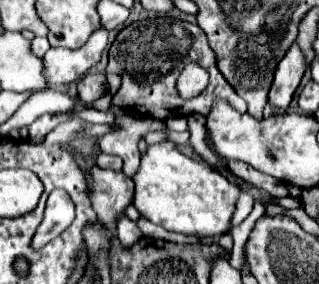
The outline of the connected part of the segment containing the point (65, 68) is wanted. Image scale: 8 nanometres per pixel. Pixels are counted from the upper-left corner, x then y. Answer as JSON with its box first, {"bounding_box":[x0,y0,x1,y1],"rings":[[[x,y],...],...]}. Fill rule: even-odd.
{"bounding_box":[44,27,108,85],"rings":[[[100,27],[98,31],[92,33],[92,37],[82,49],[68,51],[50,47],[48,53],[44,55],[50,85],[66,85],[84,77],[90,69],[94,69],[100,63],[106,45],[108,45],[108,33],[106,29]]]}

